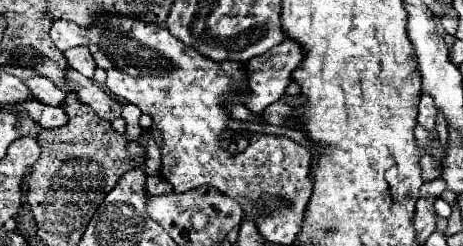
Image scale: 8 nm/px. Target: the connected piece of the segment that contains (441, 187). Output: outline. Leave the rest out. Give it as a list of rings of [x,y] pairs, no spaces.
[[[439,178],[430,182],[423,183],[420,188],[420,195],[421,197],[426,197],[428,195],[440,196],[445,189],[446,189],[445,181]]]

